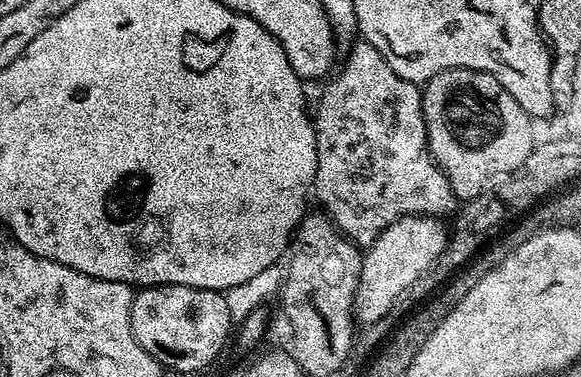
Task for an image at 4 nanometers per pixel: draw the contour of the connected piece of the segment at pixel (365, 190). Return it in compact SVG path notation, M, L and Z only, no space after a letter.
M357 41L353 45L341 72L339 67L324 84L325 92L312 116L317 142L317 175L313 178L313 191L315 199L321 202L320 210L334 226L357 247L367 249L377 240L379 233L395 221L408 215L445 217L449 210L452 212L458 206L459 200L448 177L429 154L421 108L422 88L411 81L403 81L403 77L387 65L381 51L370 43Z

